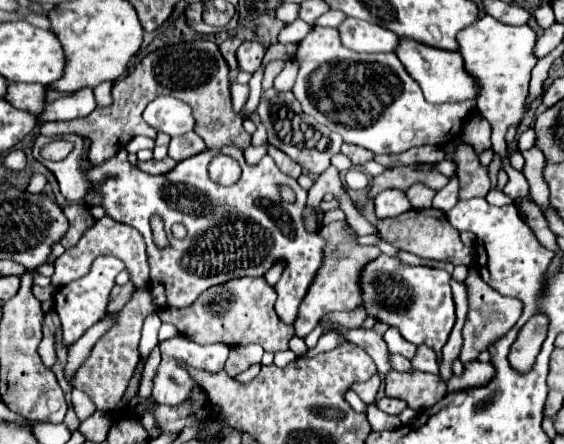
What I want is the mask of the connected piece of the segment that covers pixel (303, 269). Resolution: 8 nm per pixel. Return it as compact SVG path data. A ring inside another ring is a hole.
M63 134L63 136L57 136L57 138L63 138L63 140L69 140L75 144L75 150L69 154L67 160L63 162L51 162L51 160L43 160L39 150L43 144L51 142L49 136L37 136L35 140L35 146L33 146L33 156L35 160L39 160L43 166L47 166L53 176L57 178L59 182L59 190L61 194L69 200L69 202L81 202L89 192L95 192L95 194L101 194L101 206L105 208L107 216L117 220L117 222L123 222L127 226L133 226L135 230L141 232L141 236L145 238L145 244L147 244L147 260L149 260L149 282L151 282L151 296L153 296L153 304L157 308L187 308L191 306L201 292L205 292L207 288L215 286L215 284L223 284L223 282L229 282L231 278L243 278L243 276L263 276L271 264L279 258L285 260L285 270L283 270L283 276L281 280L277 282L277 304L275 304L275 310L279 314L279 318L283 318L283 322L293 322L295 320L295 314L297 314L297 306L299 302L303 300L317 268L321 266L321 260L323 260L323 254L321 254L321 248L323 248L323 240L319 238L319 234L309 234L305 232L303 228L303 218L301 218L301 212L305 208L305 198L307 198L307 192L297 184L295 178L283 174L277 164L269 158L269 156L263 156L263 160L255 166L247 164L245 158L243 158L243 150L241 148L235 148L233 144L231 146L225 146L221 150L203 150L191 158L185 158L183 162L179 162L171 172L167 174L159 174L159 176L153 176L153 174L147 174L147 172L141 172L137 166L133 166L129 160L127 160L127 150L119 150L113 158L101 162L101 164L95 164L89 160L83 144L85 144L85 138L79 136L79 134ZM215 154L229 154L233 156L241 168L243 168L243 174L239 178L239 182L235 182L233 186L221 186L217 182L213 182L207 174L207 166L209 166L209 160L215 156ZM109 172L115 172L117 174L117 180L105 180L105 176ZM277 184L289 184L293 190L295 190L295 204L287 204L281 200L279 192L277 192ZM151 214L159 214L165 218L165 230L167 230L167 238L169 238L169 248L167 250L157 250L151 242L151 228L149 228L149 216ZM173 224L183 224L187 228L187 236L183 240L175 238L171 234L171 226Z

